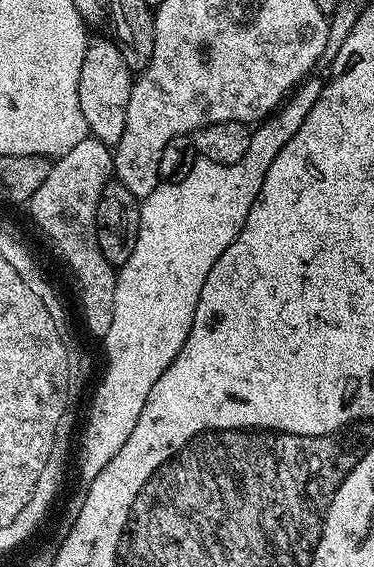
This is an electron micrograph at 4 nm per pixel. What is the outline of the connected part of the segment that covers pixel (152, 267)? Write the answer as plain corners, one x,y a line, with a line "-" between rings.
308,76
278,111
252,131
249,150
241,162
218,164
196,159
185,179
161,182
142,201
133,254
129,254
129,262
118,269
115,278
113,295
118,300
115,323
110,335
101,340
101,350
111,358
110,372
103,386
93,390
98,399
89,423
81,429
83,449
79,452
78,477
82,481
90,483
113,462
129,434
133,434
149,390
153,390
157,378
165,374
181,346
185,346
185,338
189,338
193,326
197,298
201,298
201,286
205,286
213,262
221,258
241,226
245,226
245,218
249,218
249,210
273,158
301,130
301,122
309,118
309,110
313,110
313,102
317,102
324,86
324,81
317,76

